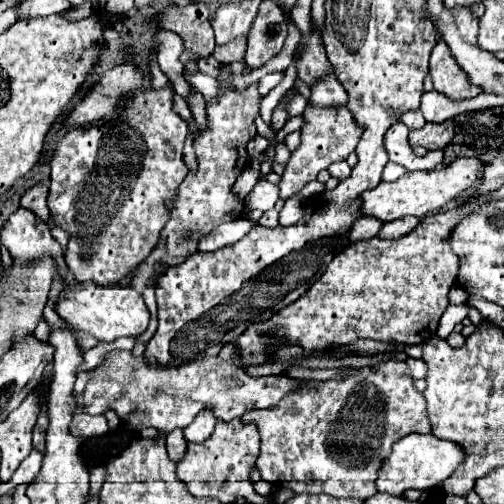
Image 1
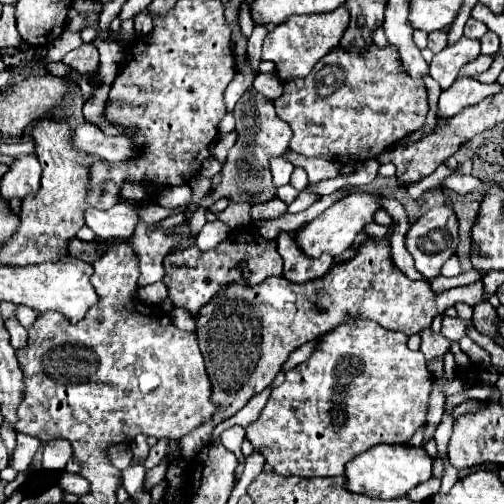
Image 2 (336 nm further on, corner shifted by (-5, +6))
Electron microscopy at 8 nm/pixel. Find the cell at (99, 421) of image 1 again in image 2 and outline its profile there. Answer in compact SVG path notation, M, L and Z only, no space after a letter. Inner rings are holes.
M56 438L56 440L52 440L52 442L46 444L42 466L46 470L62 470L66 466L66 462L68 462L70 456L72 456L70 442L64 440L64 438Z

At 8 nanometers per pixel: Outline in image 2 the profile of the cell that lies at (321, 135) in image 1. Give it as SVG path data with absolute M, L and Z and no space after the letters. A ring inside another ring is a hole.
M368 44L364 50L358 50L356 46L352 46L350 50L342 48L342 46L336 46L330 54L326 54L326 58L322 58L322 62L318 62L318 66L314 66L312 74L306 76L306 78L298 78L294 82L288 82L284 84L284 94L274 102L274 108L276 108L276 114L290 124L292 128L292 140L290 140L290 150L306 156L306 158L324 158L324 160L332 160L332 162L340 162L340 164L358 164L358 162L364 162L364 160L370 160L370 158L376 158L378 154L394 148L400 140L404 140L408 134L412 134L414 130L418 130L422 124L424 124L424 118L426 118L426 112L428 112L428 94L426 94L426 88L422 82L414 82L406 70L400 66L400 54L398 50L394 50L394 46L376 46L376 44Z

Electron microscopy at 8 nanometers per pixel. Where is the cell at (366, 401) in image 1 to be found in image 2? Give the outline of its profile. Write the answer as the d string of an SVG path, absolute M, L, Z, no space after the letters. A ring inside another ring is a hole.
M346 322L346 326L338 326L338 330L332 330L330 334L324 334L318 340L318 348L314 350L314 354L306 362L302 362L296 368L288 370L286 372L286 382L272 390L272 394L270 394L266 406L262 408L258 420L252 422L250 426L246 426L246 440L250 440L252 446L254 446L254 450L260 452L266 458L266 462L272 466L274 474L284 476L284 478L288 478L288 476L300 476L300 478L344 476L346 464L352 458L360 456L362 452L370 450L372 446L382 444L382 442L386 442L386 444L406 444L414 436L414 432L426 424L426 414L428 414L428 404L430 404L430 392L432 392L432 384L434 384L434 376L426 370L426 358L424 358L424 354L420 350L418 352L410 350L406 346L406 340L408 340L408 336L398 334L398 332L390 332L390 330L382 328L382 326L378 326L376 322Z

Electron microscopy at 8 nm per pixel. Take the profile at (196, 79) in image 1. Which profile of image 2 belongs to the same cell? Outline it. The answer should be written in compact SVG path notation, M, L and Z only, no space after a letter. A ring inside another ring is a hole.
M296 168L296 170L292 172L290 186L294 186L296 190L304 190L304 188L308 186L308 174L306 174L306 170L302 170L302 168Z

